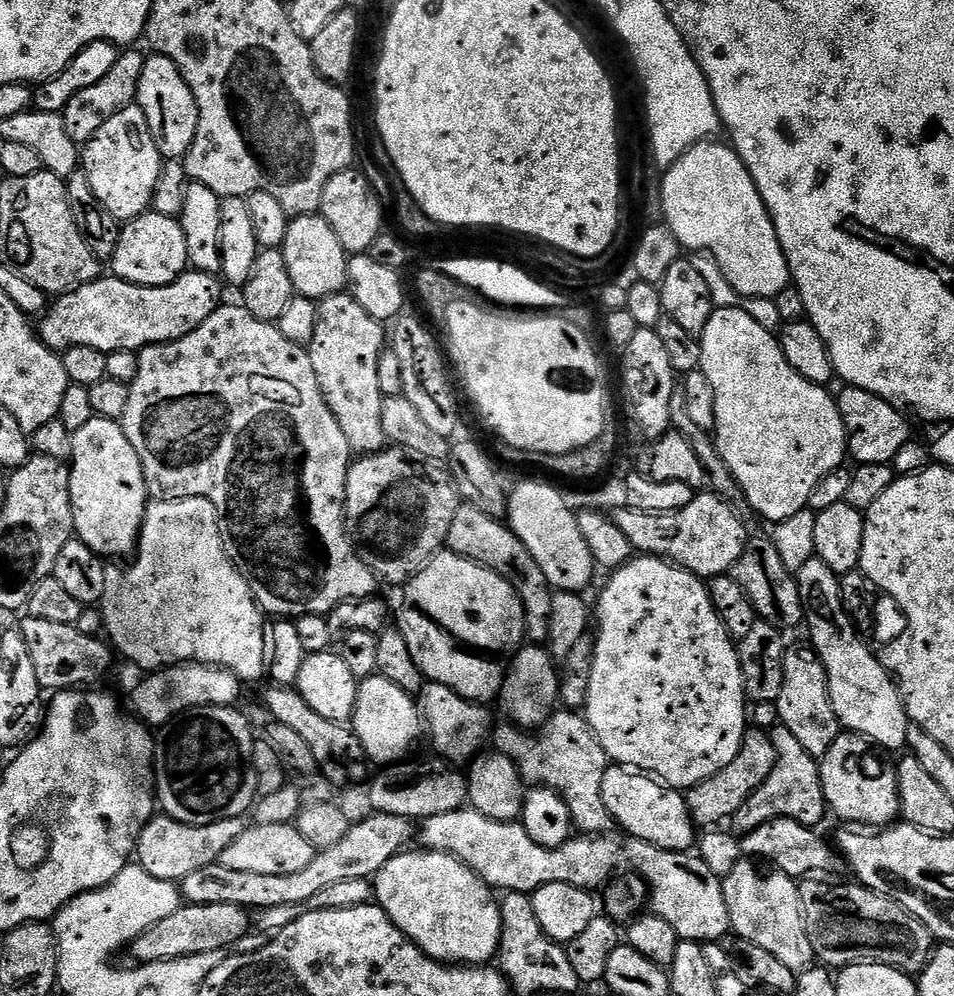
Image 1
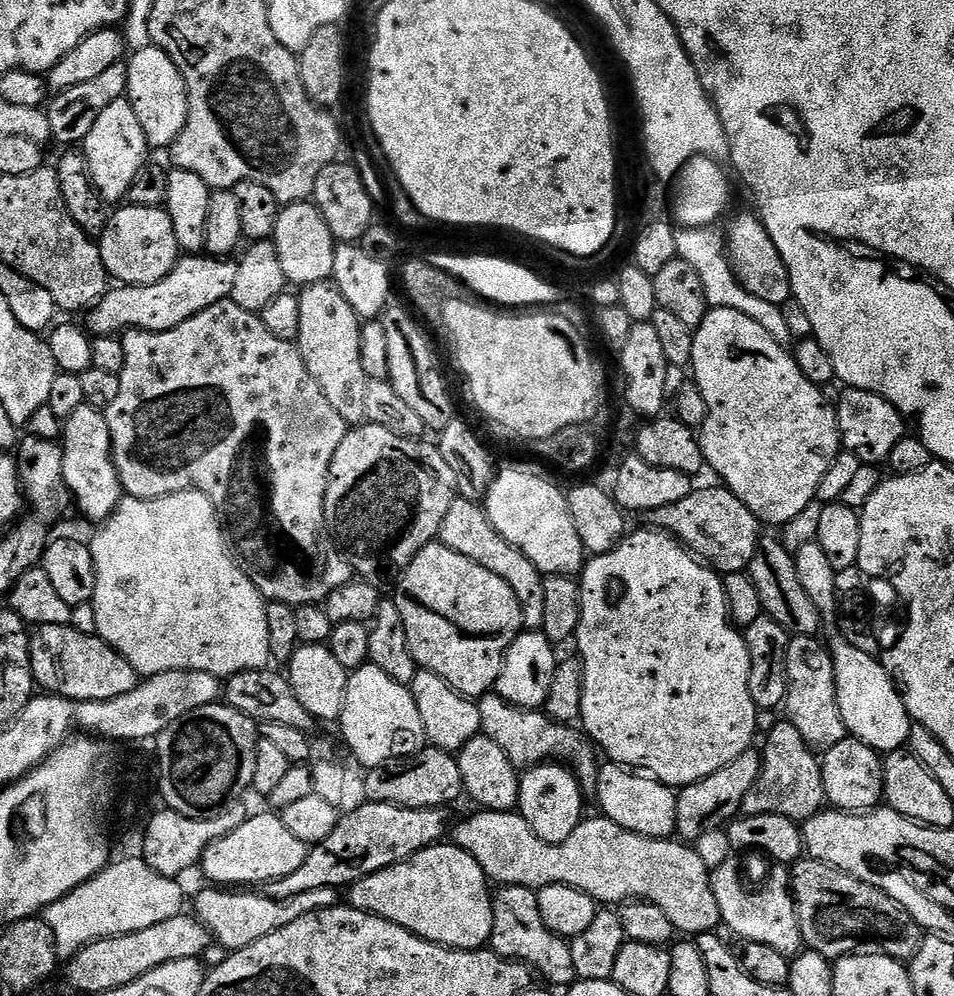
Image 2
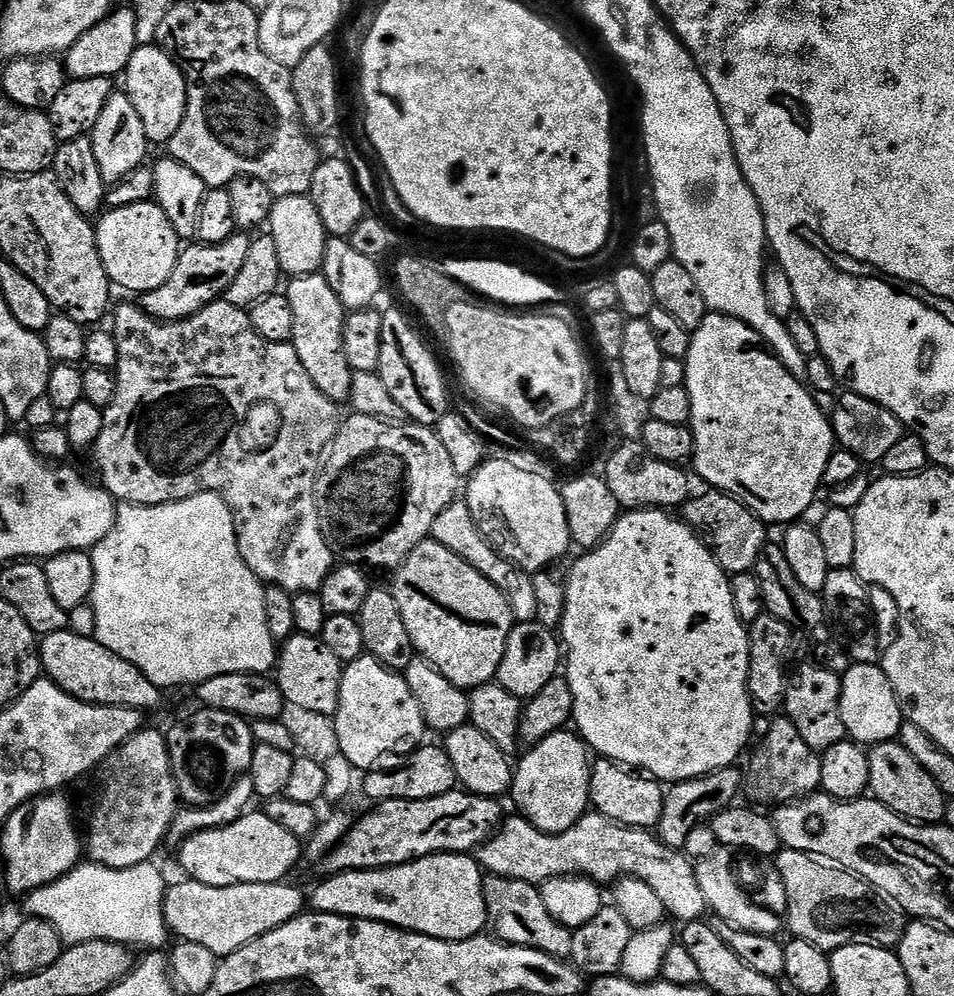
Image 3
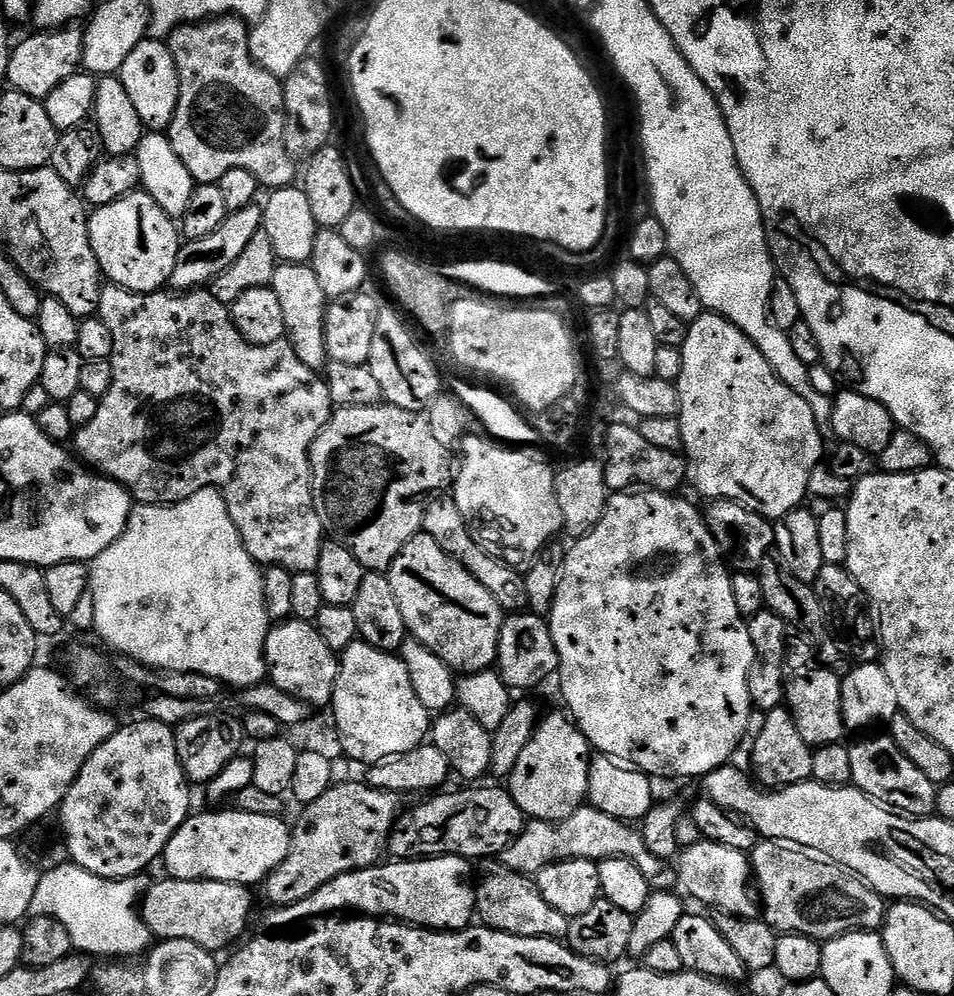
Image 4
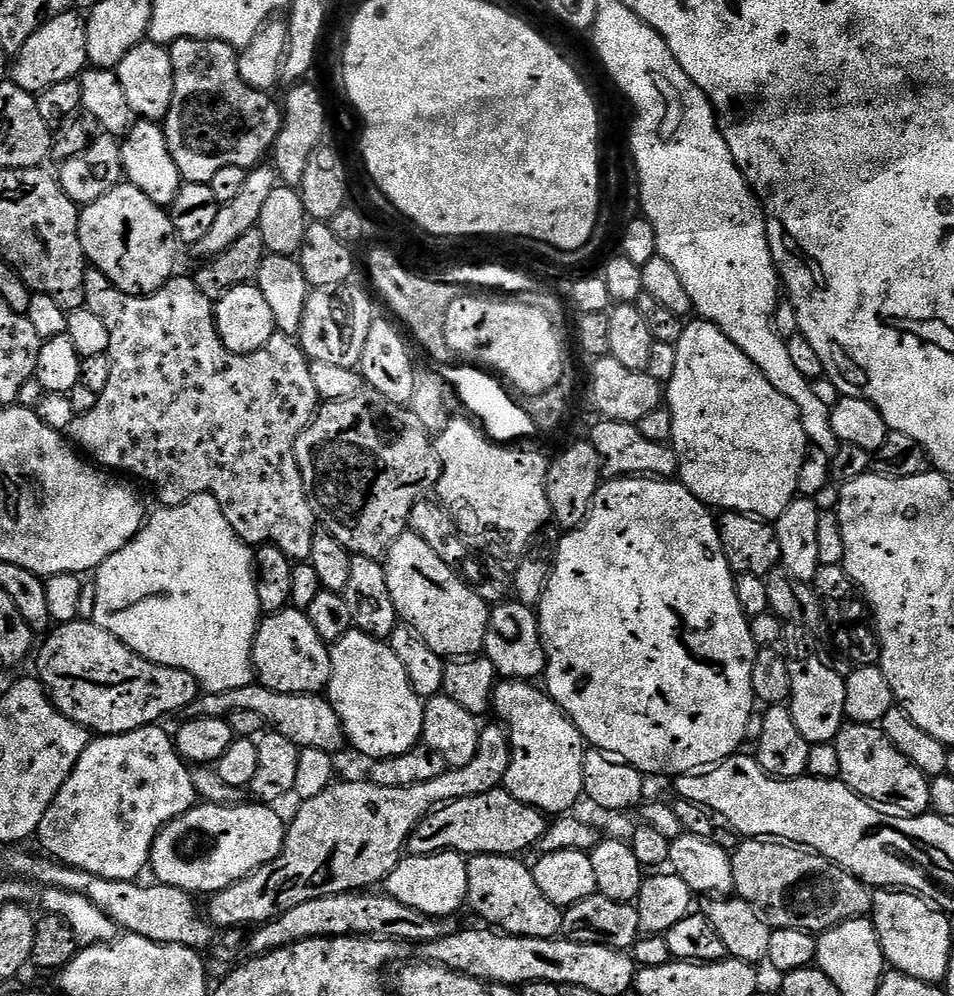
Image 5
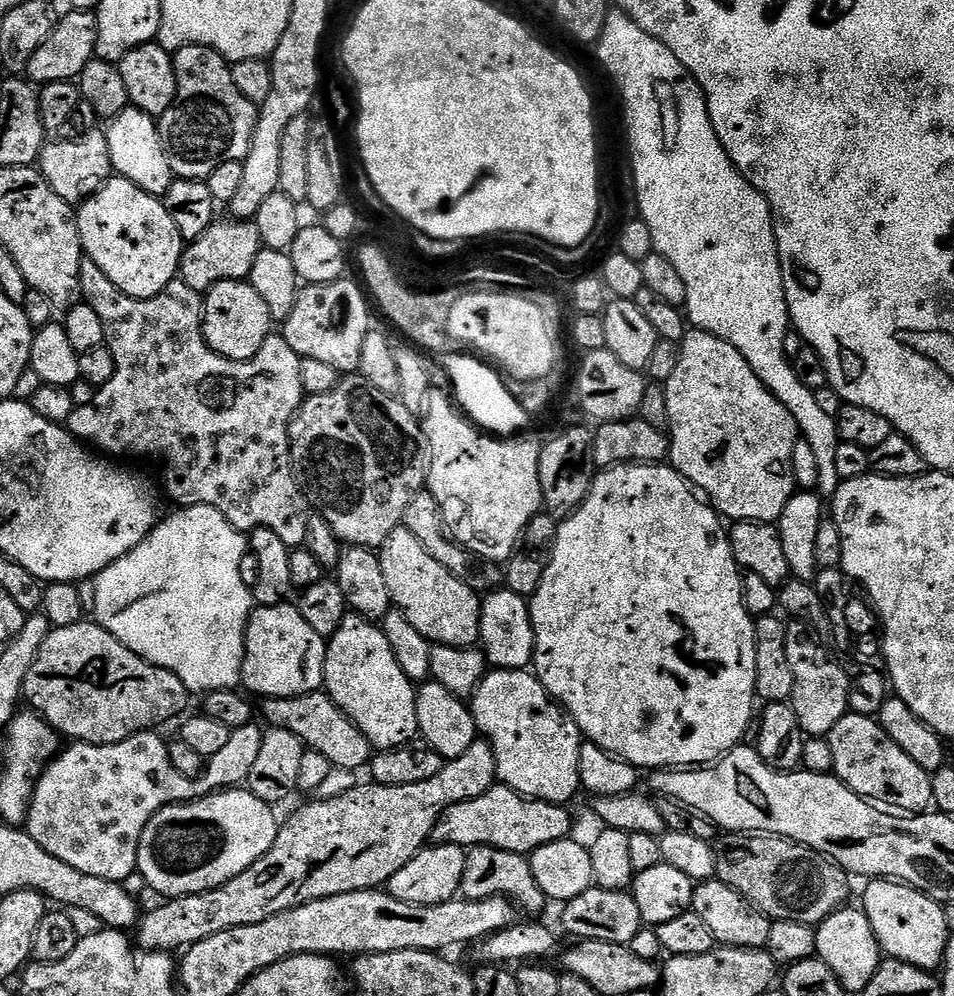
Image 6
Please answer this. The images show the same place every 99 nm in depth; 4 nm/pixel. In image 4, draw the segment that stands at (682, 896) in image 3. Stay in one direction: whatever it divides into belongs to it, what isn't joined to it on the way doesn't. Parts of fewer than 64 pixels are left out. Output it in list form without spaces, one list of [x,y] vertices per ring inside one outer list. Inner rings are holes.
[[[591,806],[579,808],[570,818],[565,820],[533,820],[524,825],[522,834],[506,846],[502,854],[502,862],[510,870],[520,872],[524,876],[535,877],[546,866],[555,864],[558,860],[594,860],[621,856],[638,866],[642,874],[646,874],[649,884],[656,890],[668,890],[677,883],[678,876],[666,866],[665,861],[655,856],[646,846],[644,833],[631,823],[610,818],[610,814],[602,814],[602,810]]]

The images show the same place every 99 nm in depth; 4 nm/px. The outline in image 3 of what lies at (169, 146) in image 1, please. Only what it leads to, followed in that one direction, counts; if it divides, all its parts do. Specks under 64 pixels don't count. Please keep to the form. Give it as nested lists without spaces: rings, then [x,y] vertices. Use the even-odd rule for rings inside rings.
[[[140,46],[130,58],[128,67],[124,69],[123,80],[123,91],[130,98],[130,102],[134,102],[138,118],[142,118],[142,130],[146,130],[146,138],[153,145],[167,145],[174,138],[174,134],[178,134],[182,118],[186,118],[188,80],[182,70],[160,47]]]

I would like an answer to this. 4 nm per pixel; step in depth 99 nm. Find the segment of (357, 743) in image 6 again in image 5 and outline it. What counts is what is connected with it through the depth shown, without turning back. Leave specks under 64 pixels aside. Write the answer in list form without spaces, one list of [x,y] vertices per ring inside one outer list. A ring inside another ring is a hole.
[[[253,682],[242,686],[238,690],[225,692],[209,692],[201,695],[186,710],[189,717],[218,716],[228,717],[234,710],[251,710],[257,712],[265,725],[271,726],[275,732],[282,734],[282,738],[290,738],[300,748],[310,750],[326,750],[339,753],[340,747],[345,747],[346,737],[344,727],[334,710],[332,703],[323,695],[307,692],[306,694],[282,694]]]

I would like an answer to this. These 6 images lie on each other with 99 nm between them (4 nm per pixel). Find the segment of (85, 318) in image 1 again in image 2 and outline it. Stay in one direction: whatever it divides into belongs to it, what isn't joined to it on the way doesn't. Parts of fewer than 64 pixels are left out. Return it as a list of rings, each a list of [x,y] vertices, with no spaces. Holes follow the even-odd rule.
[[[184,254],[177,260],[175,268],[166,278],[162,278],[153,284],[125,284],[113,287],[96,305],[87,313],[86,328],[89,333],[96,336],[115,336],[129,330],[141,332],[165,332],[214,306],[218,302],[229,299],[234,290],[238,270],[237,261],[232,258],[221,258],[207,254]]]

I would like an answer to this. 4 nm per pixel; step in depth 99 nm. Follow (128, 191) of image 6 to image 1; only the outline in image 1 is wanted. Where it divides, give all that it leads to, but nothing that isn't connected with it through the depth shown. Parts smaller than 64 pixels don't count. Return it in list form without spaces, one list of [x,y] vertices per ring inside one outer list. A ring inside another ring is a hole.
[[[149,210],[143,216],[127,221],[119,229],[110,267],[119,280],[131,284],[161,288],[174,282],[189,267],[185,235],[179,219]]]

